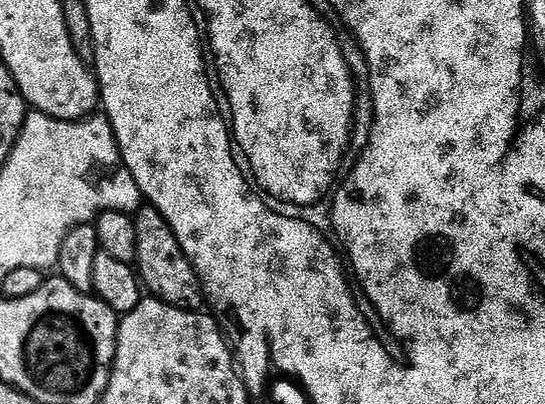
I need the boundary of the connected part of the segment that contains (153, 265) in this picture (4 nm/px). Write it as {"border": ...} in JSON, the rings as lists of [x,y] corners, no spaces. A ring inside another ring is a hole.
{"border":[[[144,204],[136,211],[134,217],[136,220],[134,232],[138,236],[138,252],[134,269],[140,275],[141,287],[151,297],[157,298],[159,302],[165,302],[168,306],[179,310],[203,311],[206,306],[204,285],[200,283],[198,272],[193,268],[186,252],[182,252],[162,212],[158,212],[158,208],[150,204]]]}

